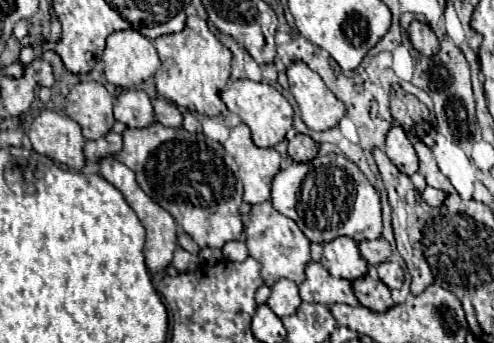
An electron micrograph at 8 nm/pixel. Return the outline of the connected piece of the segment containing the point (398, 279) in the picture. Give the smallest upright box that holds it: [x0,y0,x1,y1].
[378,261,404,289]

